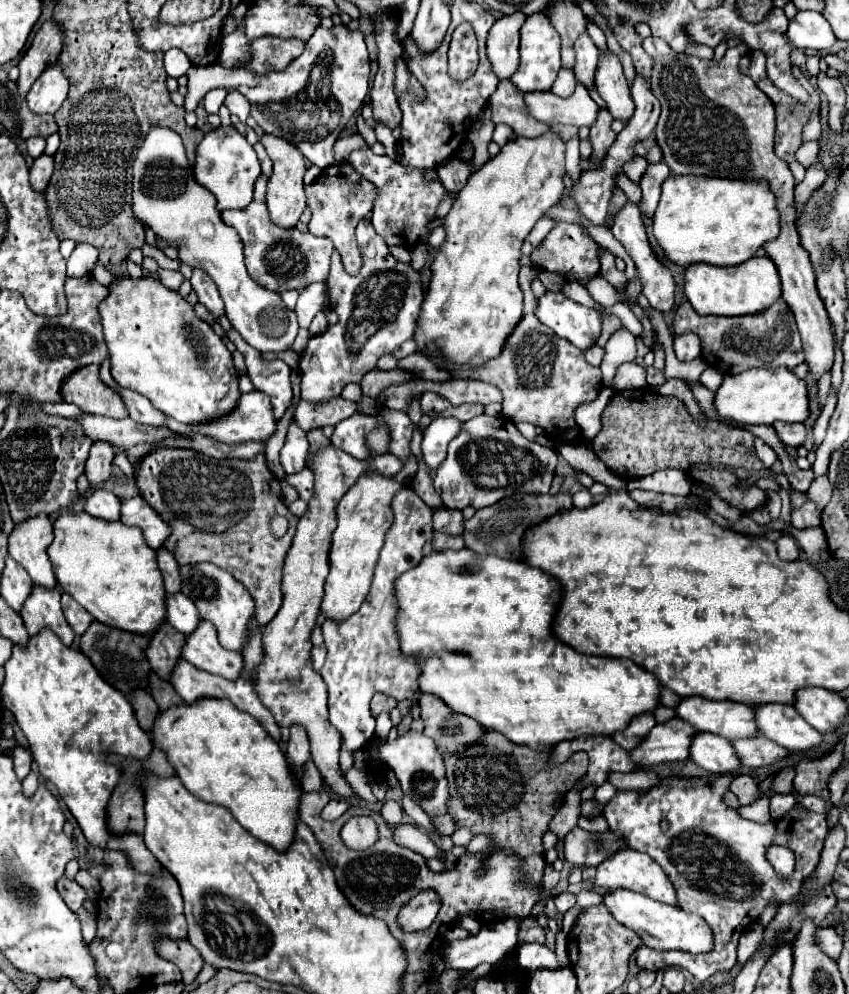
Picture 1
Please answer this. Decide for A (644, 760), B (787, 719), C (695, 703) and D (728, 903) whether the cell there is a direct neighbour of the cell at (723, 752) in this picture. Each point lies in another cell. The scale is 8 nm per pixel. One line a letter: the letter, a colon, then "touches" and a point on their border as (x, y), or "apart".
A: touches (690, 743)
B: apart
C: touches (715, 733)
D: touches (722, 773)

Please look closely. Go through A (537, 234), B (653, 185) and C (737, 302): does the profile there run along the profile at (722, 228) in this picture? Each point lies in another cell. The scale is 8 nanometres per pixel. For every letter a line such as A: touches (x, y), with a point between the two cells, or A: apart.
A: apart
B: touches (659, 195)
C: touches (720, 265)

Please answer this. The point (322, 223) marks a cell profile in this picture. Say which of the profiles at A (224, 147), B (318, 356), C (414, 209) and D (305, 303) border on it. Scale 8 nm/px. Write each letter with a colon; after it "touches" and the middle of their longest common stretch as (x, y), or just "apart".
A: apart
B: touches (358, 247)
C: touches (370, 181)
D: apart

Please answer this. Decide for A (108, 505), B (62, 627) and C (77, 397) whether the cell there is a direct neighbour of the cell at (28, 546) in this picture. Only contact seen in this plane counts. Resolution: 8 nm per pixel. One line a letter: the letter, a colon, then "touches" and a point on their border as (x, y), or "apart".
A: apart
B: touches (44, 586)
C: apart

